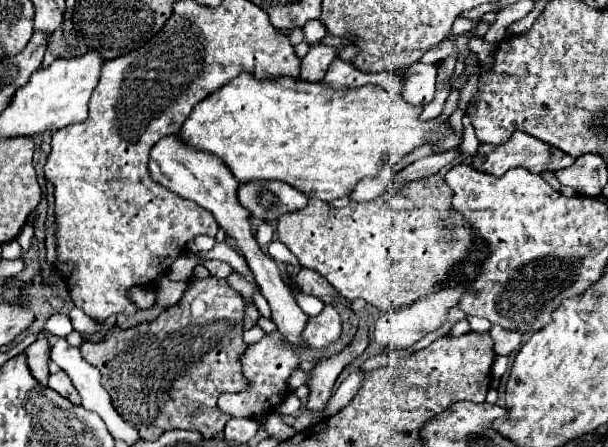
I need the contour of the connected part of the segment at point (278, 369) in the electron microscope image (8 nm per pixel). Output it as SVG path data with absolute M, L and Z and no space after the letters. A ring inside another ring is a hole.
M277 330L271 336L261 338L261 342L253 344L247 348L241 364L243 364L243 376L249 382L249 388L243 392L233 392L233 394L221 394L219 396L219 408L233 418L253 418L259 414L273 412L281 398L285 396L287 390L287 378L291 376L293 370L299 368L299 350L291 346Z

